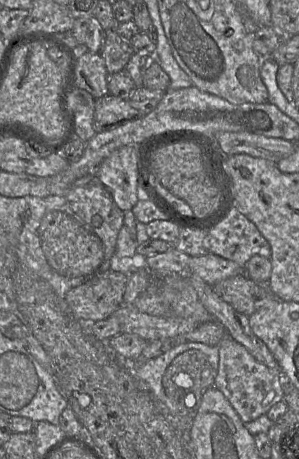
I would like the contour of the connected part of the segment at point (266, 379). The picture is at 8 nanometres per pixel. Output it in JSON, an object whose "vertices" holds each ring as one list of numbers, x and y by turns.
{"vertices":[[229,336,218,344,219,363,214,386,230,402,243,423,251,422,266,414,276,403,283,400,281,374,257,361,248,350]]}

